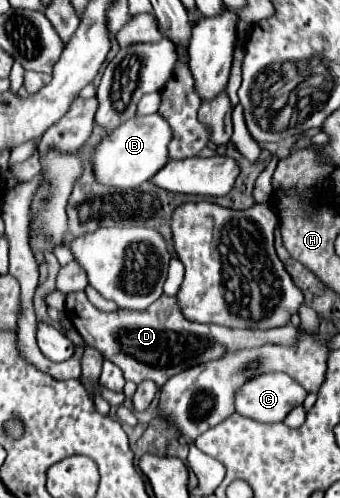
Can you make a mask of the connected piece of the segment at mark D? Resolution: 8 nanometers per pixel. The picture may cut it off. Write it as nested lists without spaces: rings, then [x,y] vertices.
[[[68,292],[66,294],[66,314],[74,328],[84,338],[84,344],[96,348],[106,360],[122,366],[146,366],[154,364],[154,382],[162,386],[166,380],[178,372],[192,368],[194,364],[204,364],[220,360],[230,352],[242,348],[258,348],[266,344],[294,346],[300,334],[298,326],[282,326],[274,330],[236,330],[216,324],[200,324],[184,318],[178,300],[174,296],[162,294],[148,310],[118,310],[118,312],[100,312],[94,308],[86,292]]]

